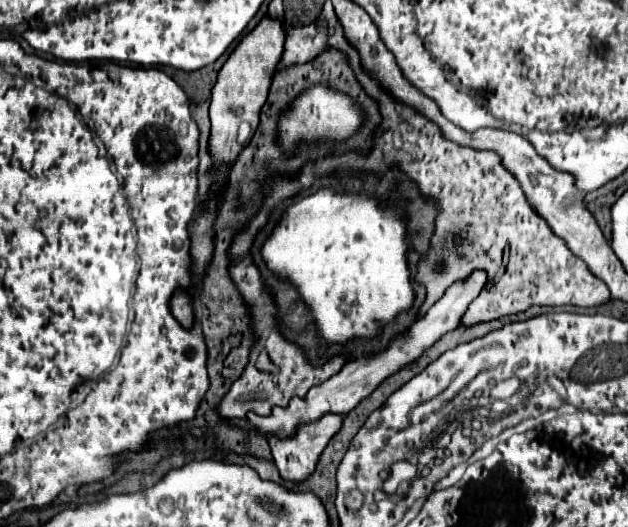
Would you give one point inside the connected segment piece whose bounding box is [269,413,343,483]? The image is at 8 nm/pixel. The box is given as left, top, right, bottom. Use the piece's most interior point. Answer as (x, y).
(295, 457)

